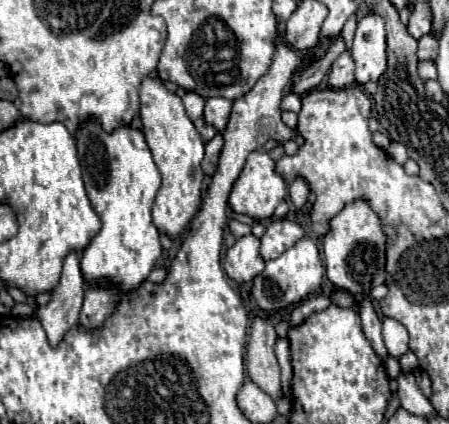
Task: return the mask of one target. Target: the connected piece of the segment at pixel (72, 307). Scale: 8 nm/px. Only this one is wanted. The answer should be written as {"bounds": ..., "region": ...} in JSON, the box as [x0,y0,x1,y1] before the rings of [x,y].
{"bounds":[36,251,86,347],"region":[[[72,251],[64,261],[62,277],[52,293],[50,303],[46,307],[38,307],[36,311],[36,319],[42,323],[52,347],[56,347],[66,331],[70,331],[78,323],[84,287],[86,281],[80,271],[80,259],[78,253]]]}

